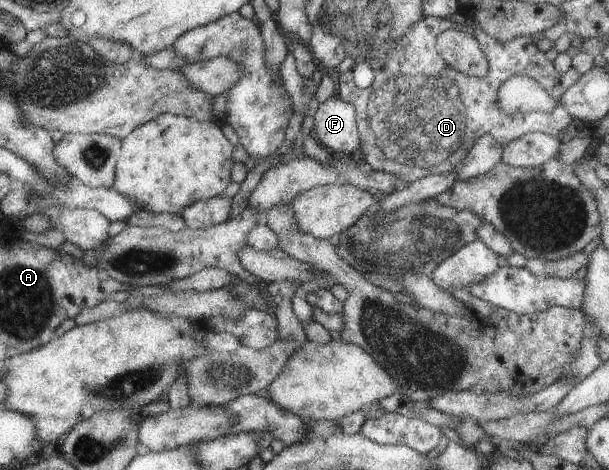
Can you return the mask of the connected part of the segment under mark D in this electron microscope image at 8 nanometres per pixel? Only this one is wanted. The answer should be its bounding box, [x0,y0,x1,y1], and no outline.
[337,16,580,184]

